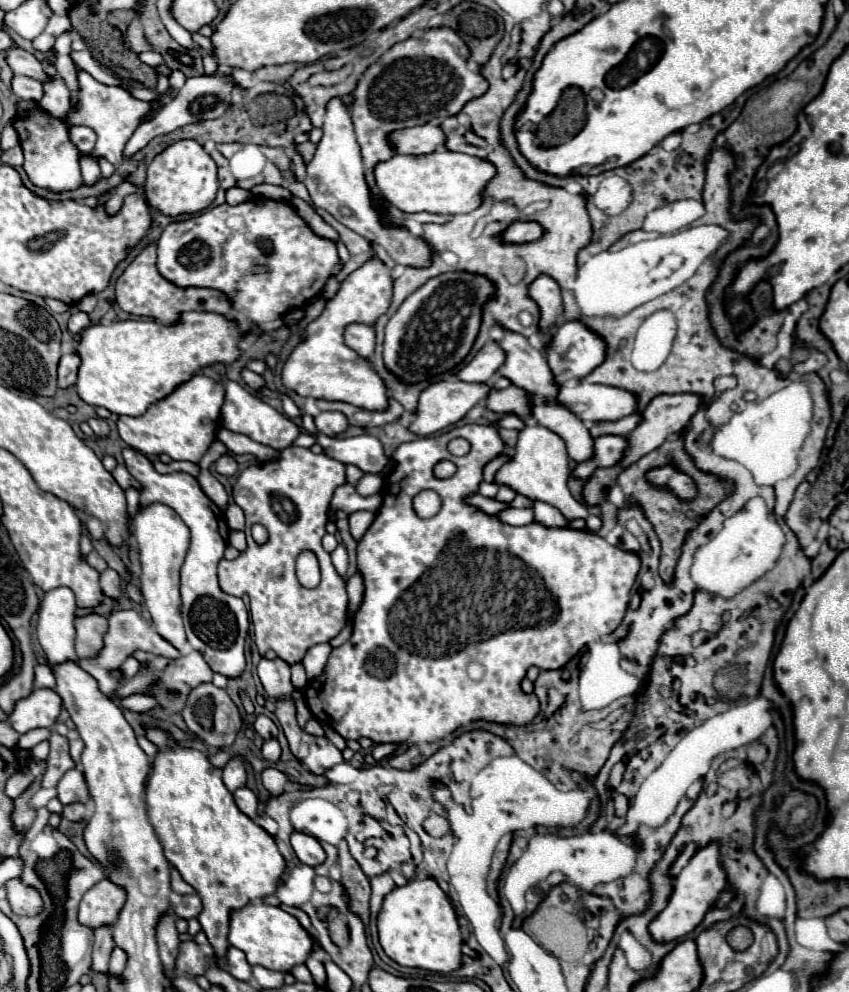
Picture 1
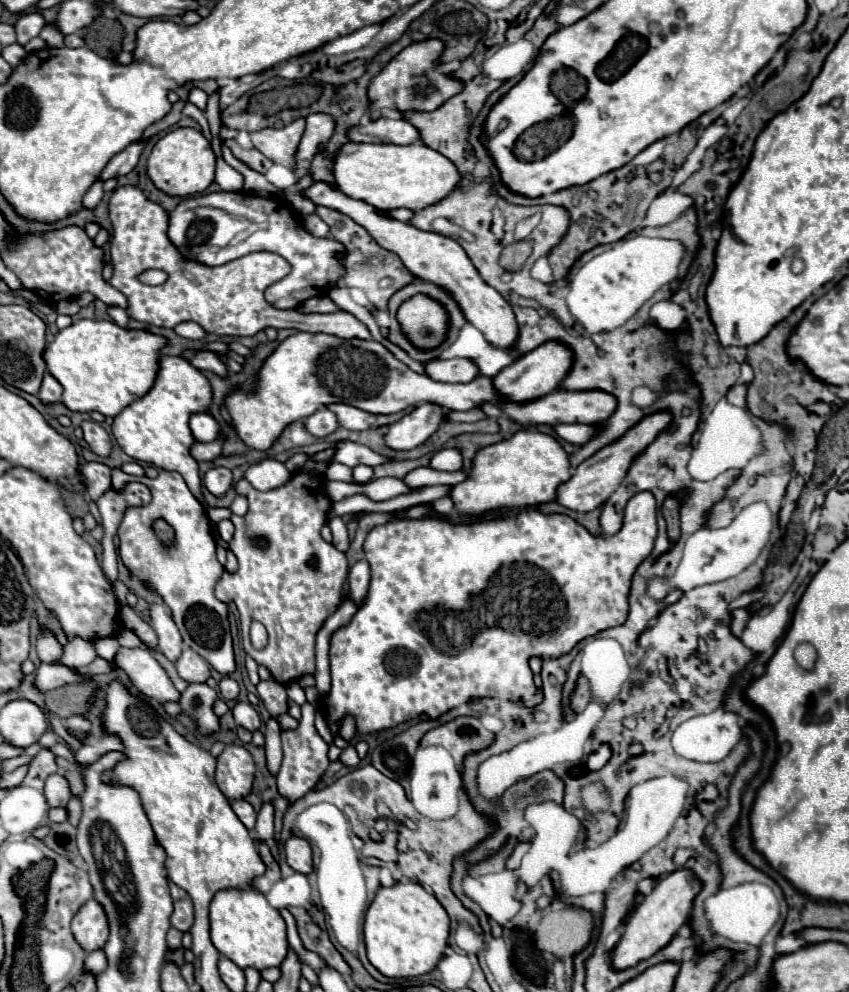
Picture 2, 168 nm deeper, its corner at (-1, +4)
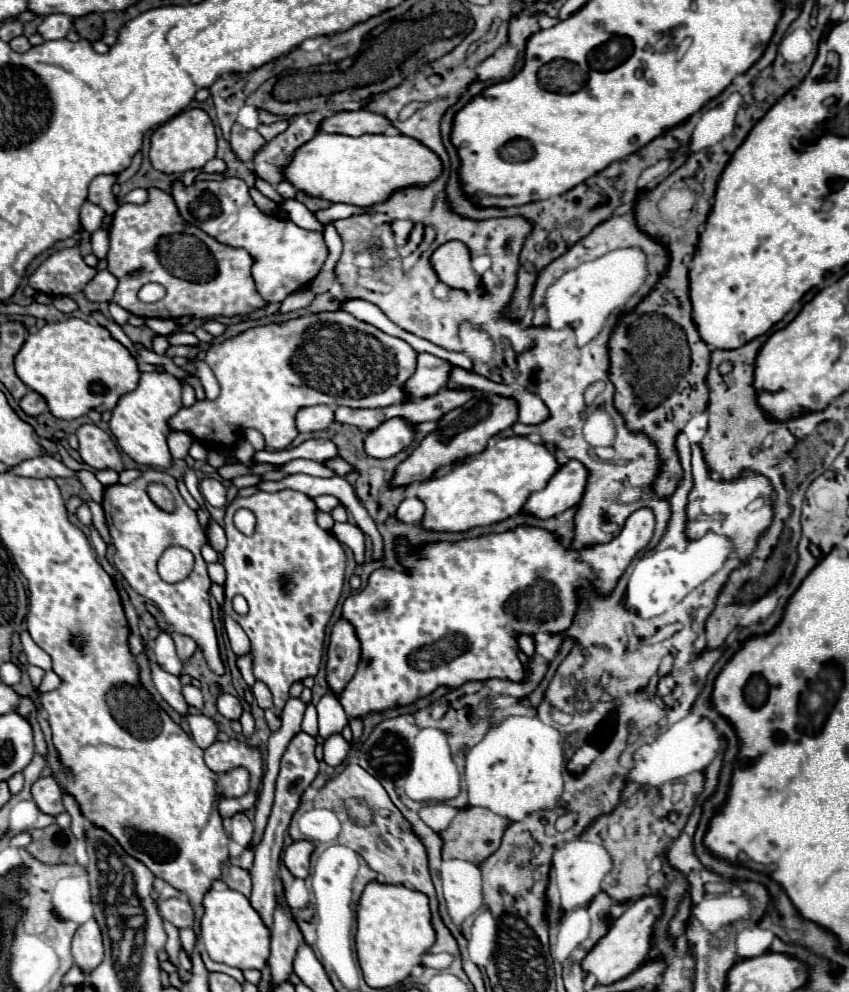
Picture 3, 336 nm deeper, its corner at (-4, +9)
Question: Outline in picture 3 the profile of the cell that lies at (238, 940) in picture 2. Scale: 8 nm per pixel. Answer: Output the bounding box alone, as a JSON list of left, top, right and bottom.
[201,887,271,969]

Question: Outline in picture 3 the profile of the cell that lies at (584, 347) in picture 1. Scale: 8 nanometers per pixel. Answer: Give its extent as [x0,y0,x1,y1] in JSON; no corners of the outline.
[393,393,519,485]

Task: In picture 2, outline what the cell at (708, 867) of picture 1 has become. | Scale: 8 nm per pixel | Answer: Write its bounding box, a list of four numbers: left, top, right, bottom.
[612,870,700,970]

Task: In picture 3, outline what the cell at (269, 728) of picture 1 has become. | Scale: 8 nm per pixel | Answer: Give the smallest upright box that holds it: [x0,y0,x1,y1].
[217,693,243,719]

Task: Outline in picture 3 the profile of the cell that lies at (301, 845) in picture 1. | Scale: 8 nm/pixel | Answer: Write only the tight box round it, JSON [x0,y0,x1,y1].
[283,841,313,879]

